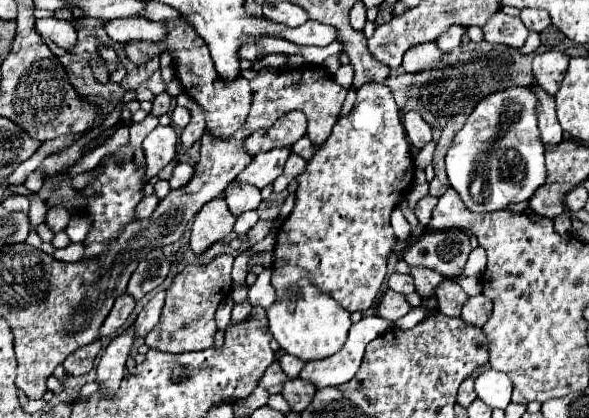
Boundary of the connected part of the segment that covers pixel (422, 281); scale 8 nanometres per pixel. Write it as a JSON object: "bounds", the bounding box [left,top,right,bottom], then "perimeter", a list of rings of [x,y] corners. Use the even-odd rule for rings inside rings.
{"bounds":[409,269,443,299],"perimeter":[[[409,269],[409,273],[413,275],[417,293],[419,293],[423,299],[433,297],[435,289],[443,283],[443,277],[437,277],[437,273],[429,273],[429,269]]]}

